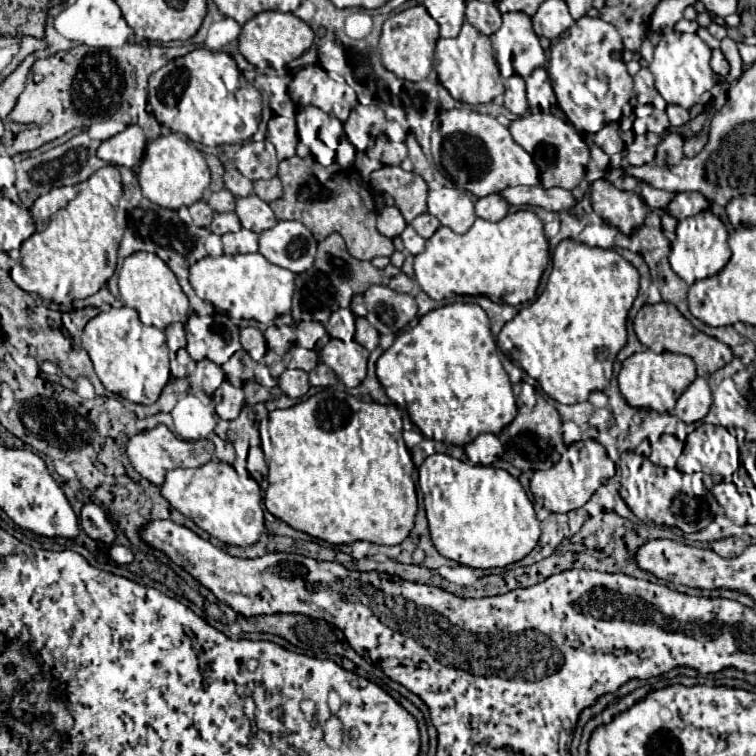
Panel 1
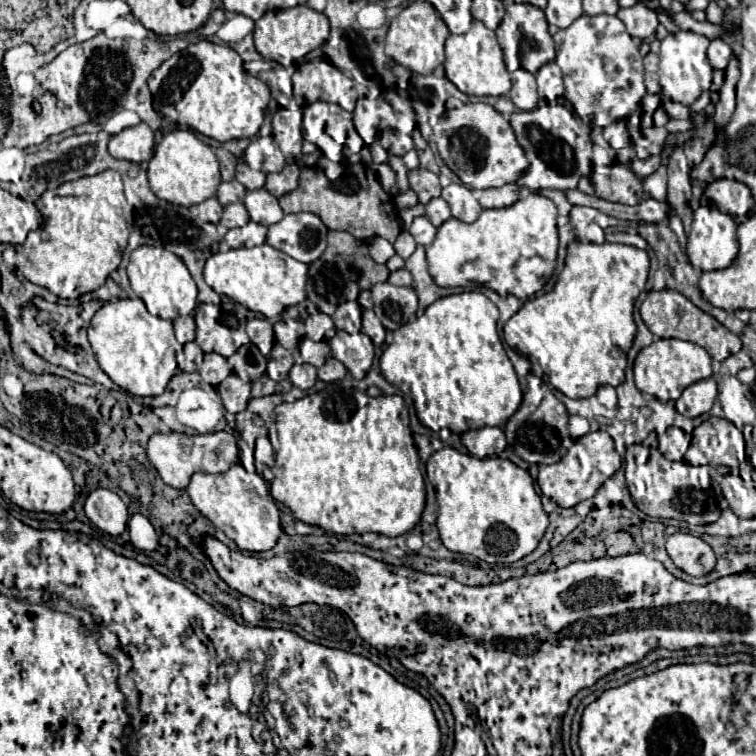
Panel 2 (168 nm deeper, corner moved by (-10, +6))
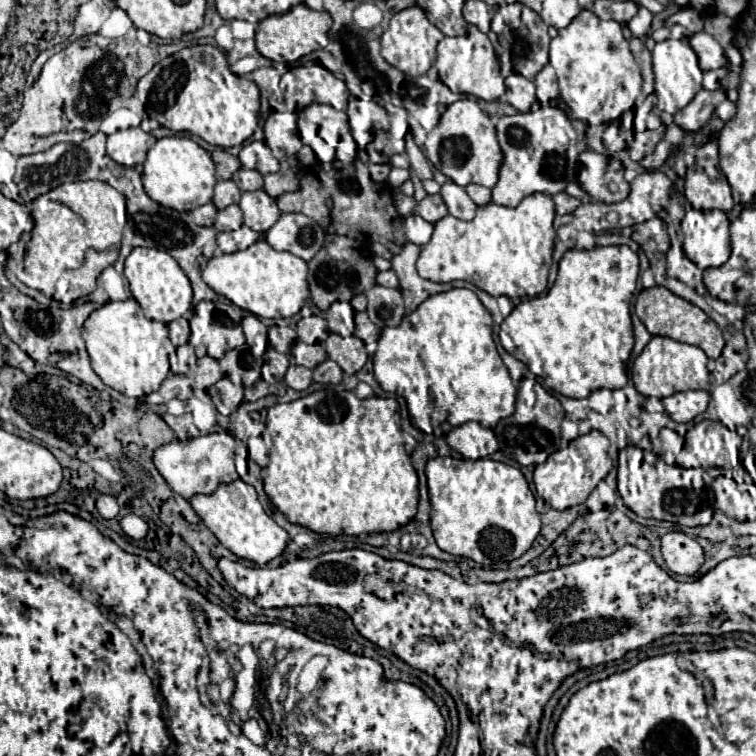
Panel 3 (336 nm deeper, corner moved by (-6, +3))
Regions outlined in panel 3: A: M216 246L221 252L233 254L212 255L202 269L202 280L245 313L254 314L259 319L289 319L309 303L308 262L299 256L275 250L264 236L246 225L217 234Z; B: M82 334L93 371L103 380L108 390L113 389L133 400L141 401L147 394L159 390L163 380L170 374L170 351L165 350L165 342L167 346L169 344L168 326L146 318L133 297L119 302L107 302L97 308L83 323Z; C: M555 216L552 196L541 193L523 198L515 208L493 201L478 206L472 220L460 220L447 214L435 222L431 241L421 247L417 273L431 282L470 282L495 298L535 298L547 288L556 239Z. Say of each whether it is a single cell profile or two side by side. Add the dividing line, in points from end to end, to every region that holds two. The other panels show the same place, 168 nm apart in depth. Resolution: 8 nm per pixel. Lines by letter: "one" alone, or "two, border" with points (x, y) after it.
A: two, border (260, 237), (246, 248), (233, 252)
B: one
C: one

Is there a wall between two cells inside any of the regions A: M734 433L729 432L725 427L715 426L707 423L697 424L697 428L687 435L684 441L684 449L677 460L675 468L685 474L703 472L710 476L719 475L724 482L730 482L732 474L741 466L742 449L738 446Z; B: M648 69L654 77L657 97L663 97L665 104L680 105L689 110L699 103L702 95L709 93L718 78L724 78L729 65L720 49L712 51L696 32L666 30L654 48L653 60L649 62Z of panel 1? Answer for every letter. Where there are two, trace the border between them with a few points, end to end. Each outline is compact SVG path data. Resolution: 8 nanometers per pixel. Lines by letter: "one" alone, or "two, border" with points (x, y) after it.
A: one
B: two, border (712, 51), (709, 57), (709, 66), (718, 77)

